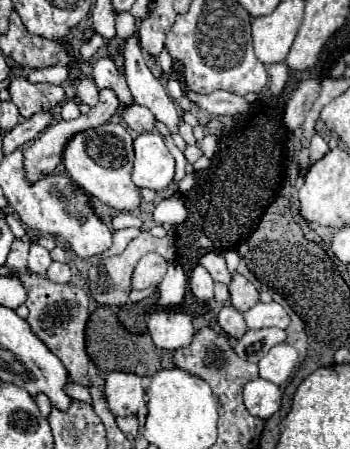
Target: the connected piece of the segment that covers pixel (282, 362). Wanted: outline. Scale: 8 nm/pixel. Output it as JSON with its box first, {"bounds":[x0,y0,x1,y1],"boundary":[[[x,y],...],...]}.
{"bounds":[259,343,297,385],"boundary":[[[281,343],[273,347],[261,361],[259,361],[259,373],[263,379],[281,385],[285,383],[297,363],[297,351],[289,343]]]}

